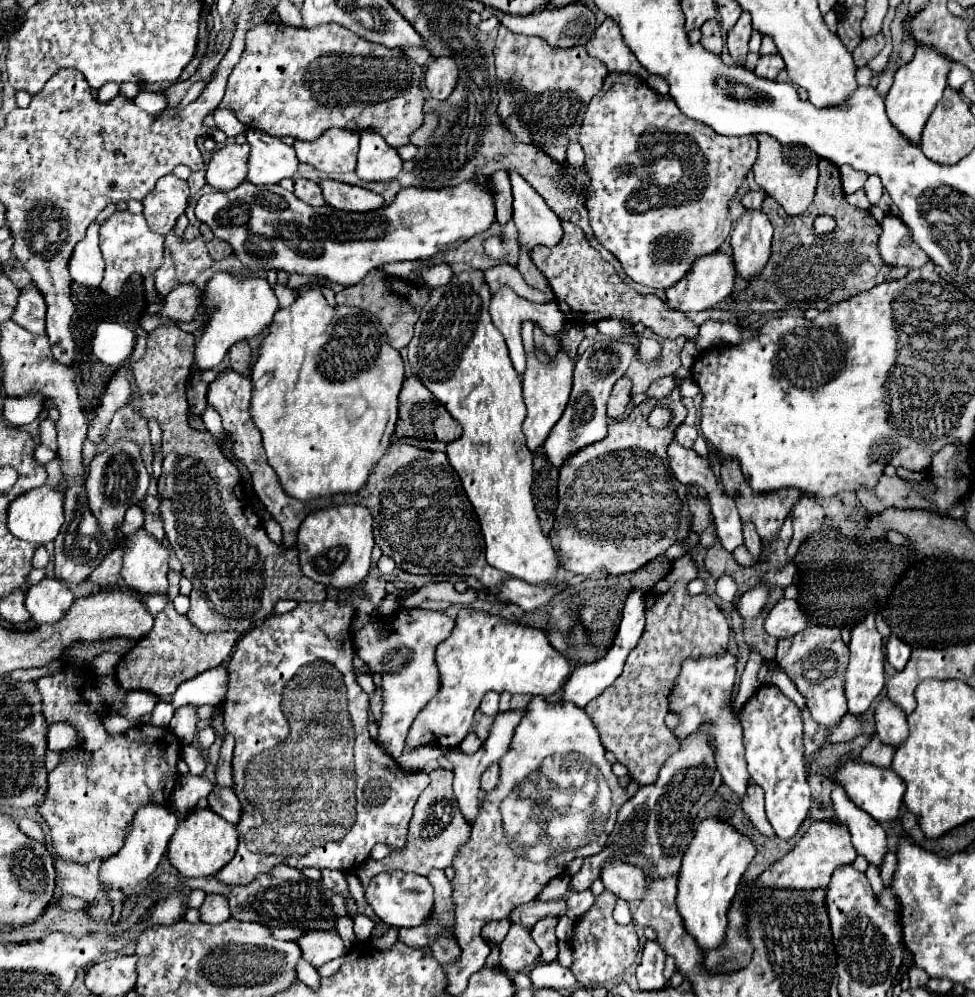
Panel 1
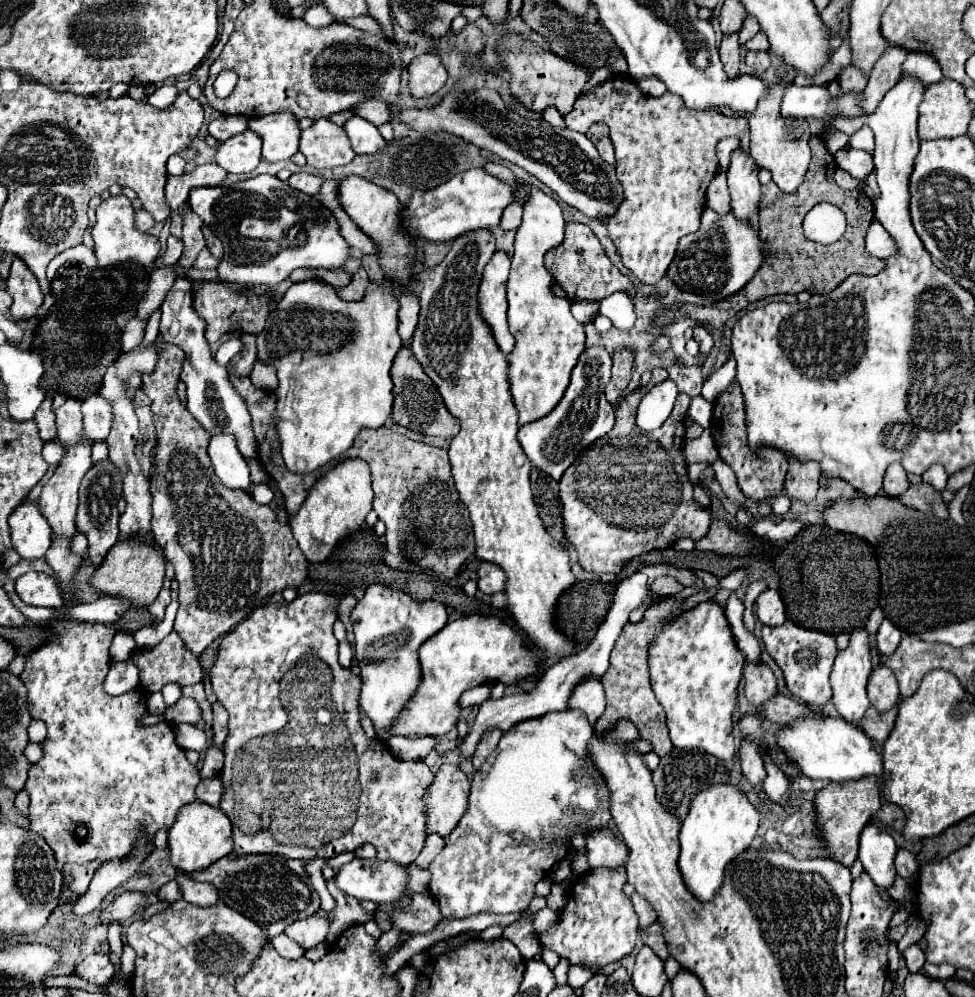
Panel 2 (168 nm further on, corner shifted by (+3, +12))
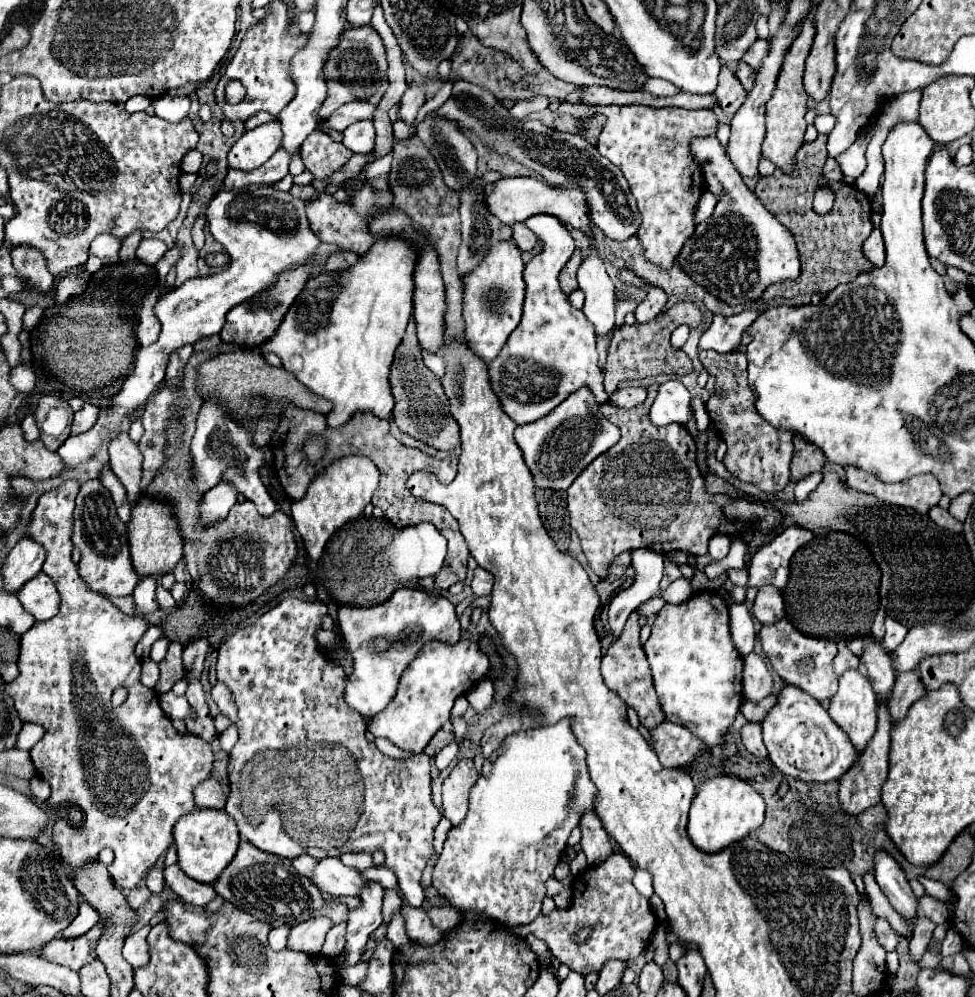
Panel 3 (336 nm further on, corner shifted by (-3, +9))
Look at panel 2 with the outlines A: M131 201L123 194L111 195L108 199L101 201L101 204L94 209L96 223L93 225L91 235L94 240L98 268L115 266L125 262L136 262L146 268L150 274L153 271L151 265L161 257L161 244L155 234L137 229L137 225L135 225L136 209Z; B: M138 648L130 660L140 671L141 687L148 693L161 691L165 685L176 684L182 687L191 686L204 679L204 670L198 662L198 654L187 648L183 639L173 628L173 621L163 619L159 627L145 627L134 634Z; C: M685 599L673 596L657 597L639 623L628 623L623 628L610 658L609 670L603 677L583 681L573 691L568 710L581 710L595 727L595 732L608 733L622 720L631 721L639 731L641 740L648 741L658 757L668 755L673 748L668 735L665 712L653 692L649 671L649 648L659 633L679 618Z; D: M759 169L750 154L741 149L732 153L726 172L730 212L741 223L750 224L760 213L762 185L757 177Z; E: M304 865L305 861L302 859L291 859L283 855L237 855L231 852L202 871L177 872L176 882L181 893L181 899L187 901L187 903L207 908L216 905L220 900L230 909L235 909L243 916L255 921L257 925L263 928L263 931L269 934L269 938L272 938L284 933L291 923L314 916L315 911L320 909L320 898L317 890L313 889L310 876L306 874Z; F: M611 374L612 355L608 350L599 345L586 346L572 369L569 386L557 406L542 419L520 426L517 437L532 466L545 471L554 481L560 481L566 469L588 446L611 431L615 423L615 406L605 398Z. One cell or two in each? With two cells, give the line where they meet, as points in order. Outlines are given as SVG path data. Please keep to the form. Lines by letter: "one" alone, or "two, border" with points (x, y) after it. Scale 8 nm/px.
A: one
B: two, border (173, 630), (153, 646), (138, 648)
C: two, border (600, 678), (600, 684), (603, 687), (605, 697), (605, 706), (596, 718), (595, 726)
D: one
E: two, border (182, 873), (195, 880), (209, 882), (218, 892), (219, 899)
F: one

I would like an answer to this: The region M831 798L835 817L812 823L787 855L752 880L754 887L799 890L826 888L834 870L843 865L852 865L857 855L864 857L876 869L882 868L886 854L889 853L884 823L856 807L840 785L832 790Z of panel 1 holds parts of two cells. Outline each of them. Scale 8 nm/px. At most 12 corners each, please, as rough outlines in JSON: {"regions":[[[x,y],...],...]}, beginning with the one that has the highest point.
{"regions":[[[840,785],[835,818],[856,854],[880,870],[889,853],[884,823],[856,807]],[[837,818],[812,823],[752,880],[757,888],[826,888],[856,848]]]}

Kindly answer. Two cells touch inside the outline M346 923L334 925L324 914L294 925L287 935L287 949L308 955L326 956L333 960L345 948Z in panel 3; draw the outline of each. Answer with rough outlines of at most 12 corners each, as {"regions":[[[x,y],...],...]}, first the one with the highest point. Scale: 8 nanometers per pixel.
{"regions":[[[324,914],[294,925],[287,949],[320,955],[333,925]],[[346,923],[333,925],[321,949],[333,960],[345,948]]]}

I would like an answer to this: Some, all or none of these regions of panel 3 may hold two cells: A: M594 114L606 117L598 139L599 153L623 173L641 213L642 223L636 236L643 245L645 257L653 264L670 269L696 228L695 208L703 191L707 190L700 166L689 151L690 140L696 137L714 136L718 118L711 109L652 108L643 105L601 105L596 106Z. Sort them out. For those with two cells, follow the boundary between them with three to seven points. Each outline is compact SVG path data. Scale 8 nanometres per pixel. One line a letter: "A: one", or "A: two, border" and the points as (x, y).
A: one

